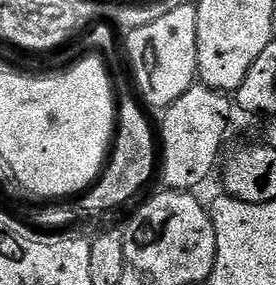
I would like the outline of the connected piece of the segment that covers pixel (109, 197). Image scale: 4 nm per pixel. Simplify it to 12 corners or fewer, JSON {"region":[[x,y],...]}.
{"region":[[137,95],[116,108],[102,175],[73,201],[78,220],[126,204],[156,176],[156,132]]}

